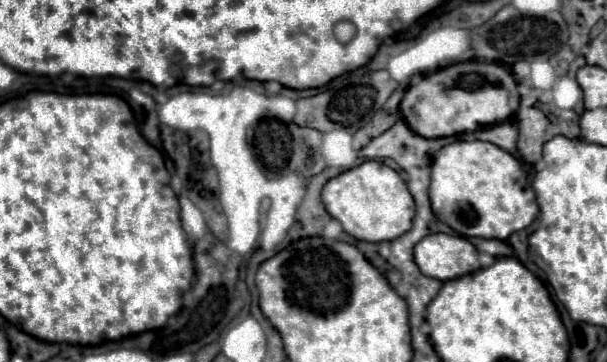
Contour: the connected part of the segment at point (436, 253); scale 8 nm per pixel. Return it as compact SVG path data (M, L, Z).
M435 233L415 245L415 263L421 273L439 281L463 277L481 269L477 249L459 235Z

